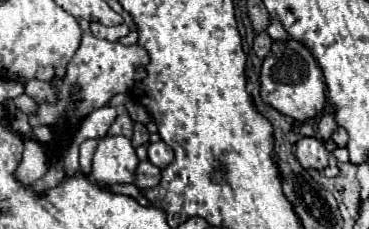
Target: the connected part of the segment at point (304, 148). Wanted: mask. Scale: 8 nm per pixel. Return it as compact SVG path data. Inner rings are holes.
M301 137L295 143L295 157L305 169L323 171L327 167L329 153L327 153L323 141L319 141L317 137Z

